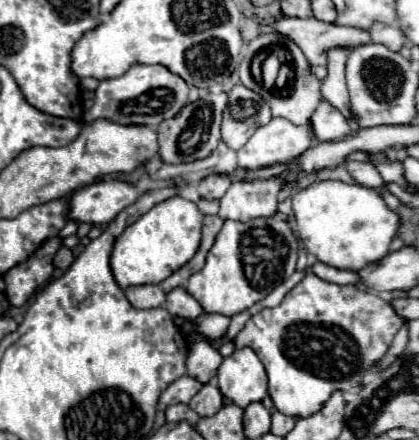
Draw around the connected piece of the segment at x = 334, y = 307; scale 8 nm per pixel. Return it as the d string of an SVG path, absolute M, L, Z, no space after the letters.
M307 273L273 309L253 315L237 333L235 347L251 347L269 375L275 409L291 417L317 413L333 391L359 393L363 373L379 363L403 325L393 305L353 285L335 285Z

